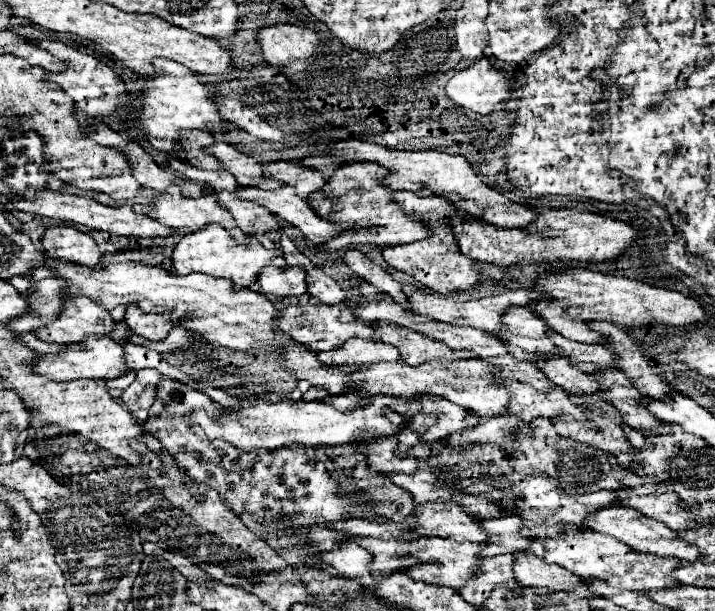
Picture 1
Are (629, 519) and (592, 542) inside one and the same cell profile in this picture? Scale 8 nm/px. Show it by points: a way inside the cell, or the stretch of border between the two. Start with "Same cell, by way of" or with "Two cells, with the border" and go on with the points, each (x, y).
Two cells, with the border (587, 527), (597, 533), (610, 535), (614, 540), (629, 545), (635, 551), (678, 557), (682, 560)

